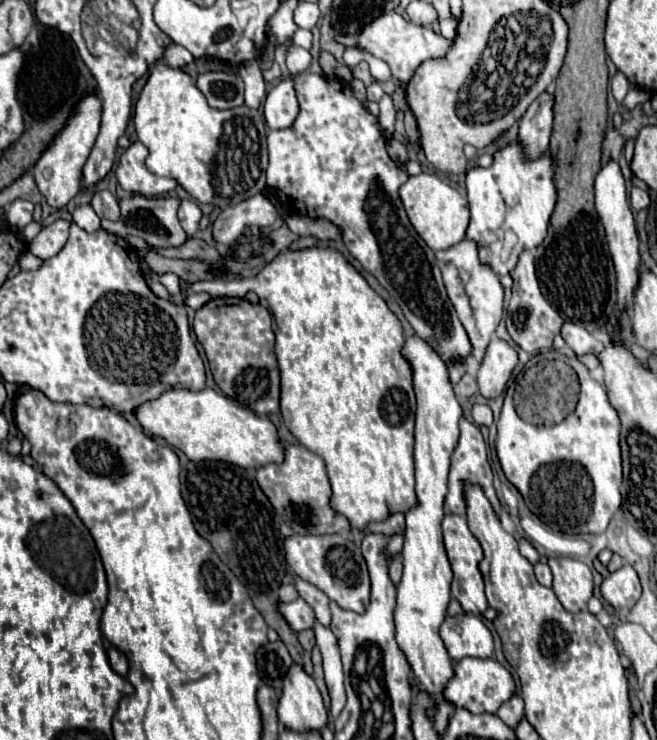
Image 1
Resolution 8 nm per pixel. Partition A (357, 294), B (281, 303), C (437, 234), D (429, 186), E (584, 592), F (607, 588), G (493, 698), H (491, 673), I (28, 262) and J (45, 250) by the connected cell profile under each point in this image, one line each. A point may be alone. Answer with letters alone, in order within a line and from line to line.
A B
C D
E
F
G H
I
J

